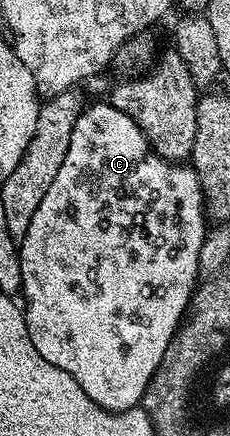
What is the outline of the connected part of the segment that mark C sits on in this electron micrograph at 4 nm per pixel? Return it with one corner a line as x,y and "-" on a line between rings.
101,102
93,108
92,105
85,107
74,122
74,134
70,134
70,150
66,150
66,159
58,169
58,175
54,178
50,190
46,190
46,198
42,198
34,219
30,221
30,230
24,232
24,238
18,244
20,286
25,300
22,304
24,321
28,327
30,342
34,342
34,350
38,350
38,354
42,354
42,358
46,358
50,366
66,370
66,374
70,374
70,378
74,378
74,382
82,386
86,398
93,400
99,408
105,408
107,412
125,412
137,407
201,279
199,251
202,250
205,233
204,195
195,170
180,162
163,160
160,155
153,152
148,145
146,134
142,134
134,118
122,114
122,110
118,110
114,104

